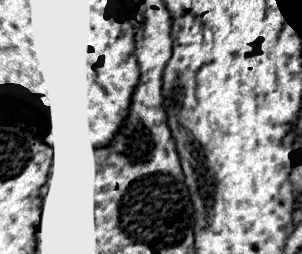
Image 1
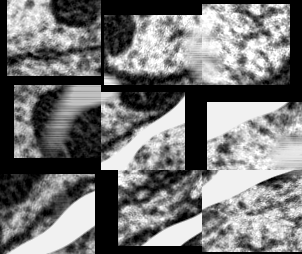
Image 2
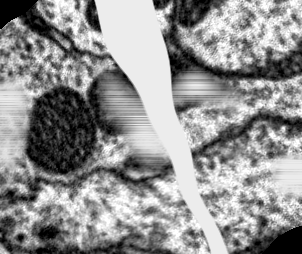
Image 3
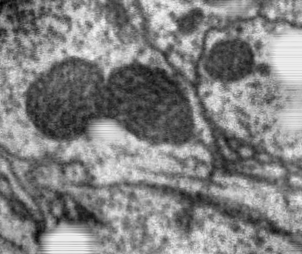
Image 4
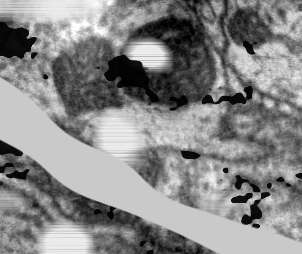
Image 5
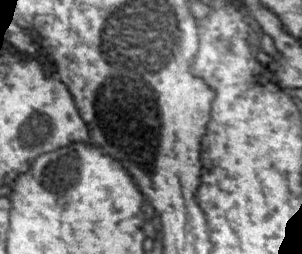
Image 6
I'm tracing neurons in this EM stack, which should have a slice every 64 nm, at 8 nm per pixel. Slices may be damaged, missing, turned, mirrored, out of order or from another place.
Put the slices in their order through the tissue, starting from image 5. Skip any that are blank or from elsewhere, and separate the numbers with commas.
5, 4, 6, 3, 2, 1

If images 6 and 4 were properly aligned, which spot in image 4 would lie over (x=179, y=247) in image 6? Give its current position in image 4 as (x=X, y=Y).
(x=261, y=191)

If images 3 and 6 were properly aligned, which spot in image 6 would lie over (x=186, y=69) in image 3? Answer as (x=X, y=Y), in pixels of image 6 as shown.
(x=122, y=144)

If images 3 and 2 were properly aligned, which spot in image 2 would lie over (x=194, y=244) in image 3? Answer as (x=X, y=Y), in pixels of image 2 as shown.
(x=225, y=67)

